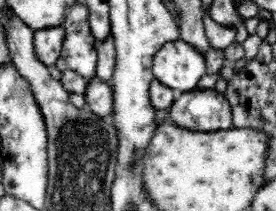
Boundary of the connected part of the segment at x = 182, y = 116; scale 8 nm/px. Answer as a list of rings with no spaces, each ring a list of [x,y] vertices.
[[[214,88],[178,94],[169,107],[169,119],[197,132],[227,130],[233,123],[229,101]]]

